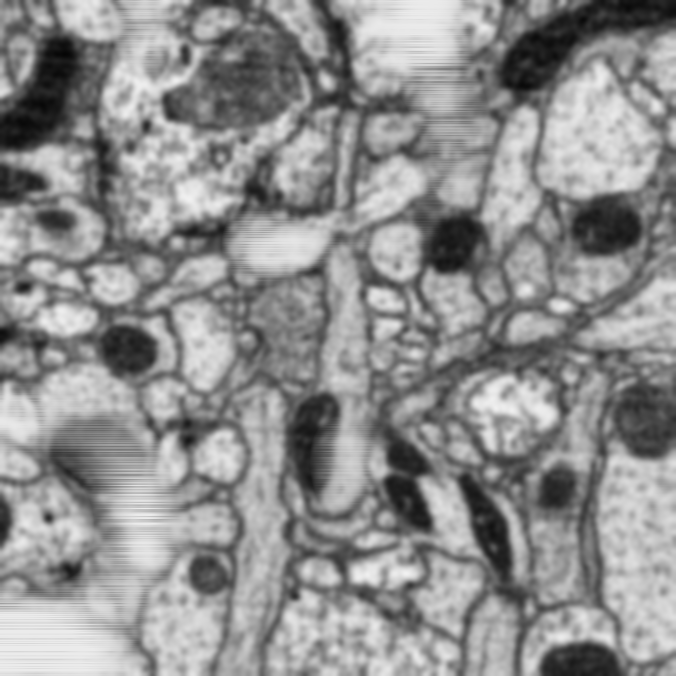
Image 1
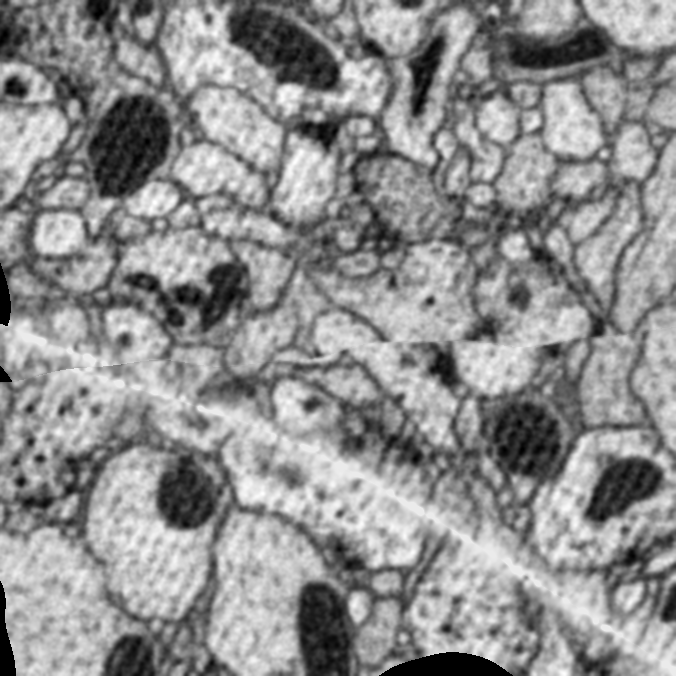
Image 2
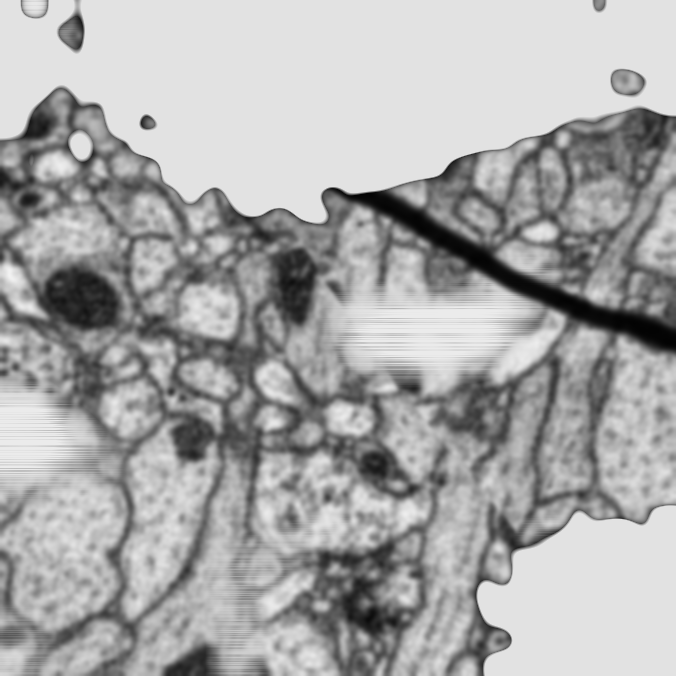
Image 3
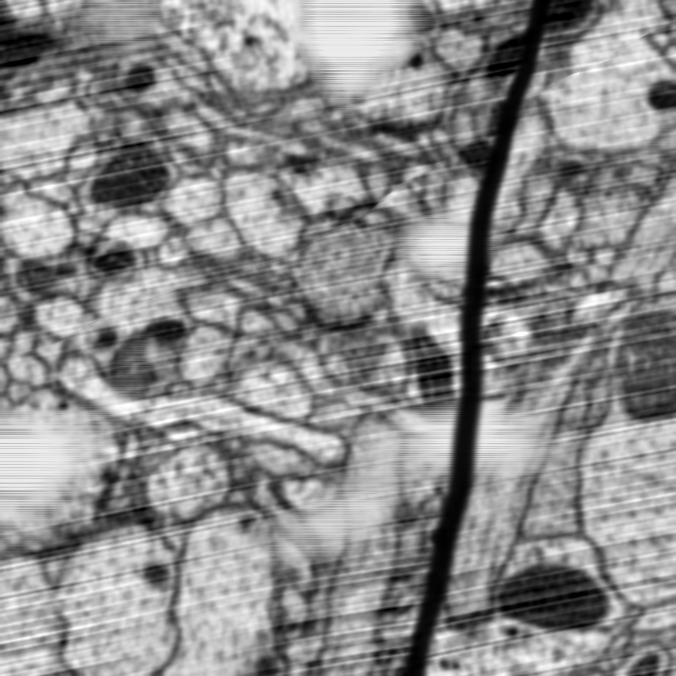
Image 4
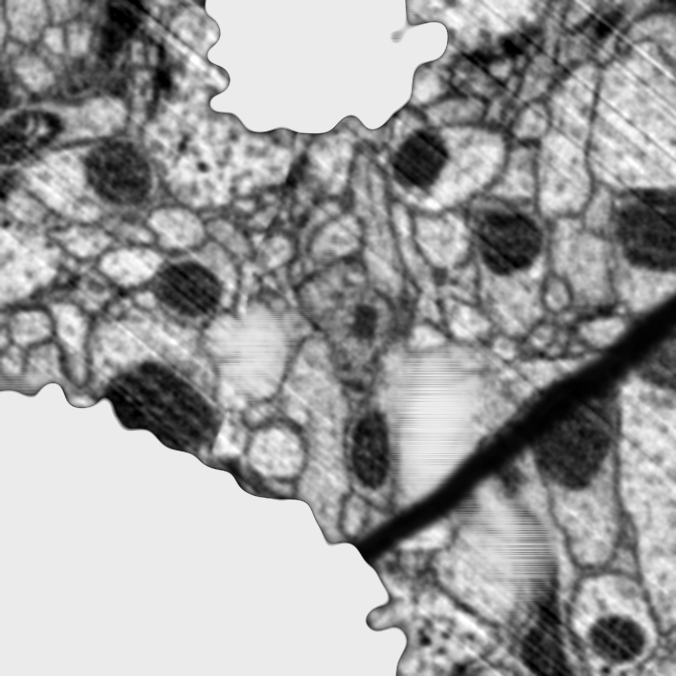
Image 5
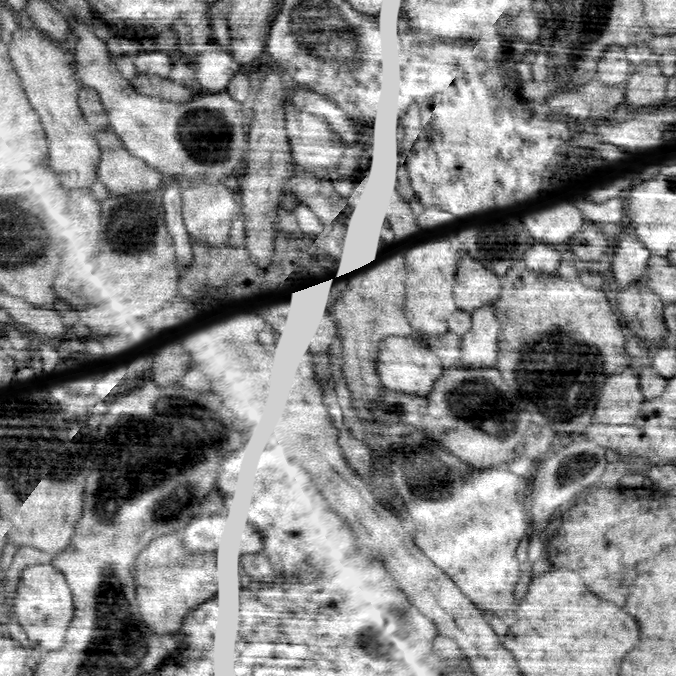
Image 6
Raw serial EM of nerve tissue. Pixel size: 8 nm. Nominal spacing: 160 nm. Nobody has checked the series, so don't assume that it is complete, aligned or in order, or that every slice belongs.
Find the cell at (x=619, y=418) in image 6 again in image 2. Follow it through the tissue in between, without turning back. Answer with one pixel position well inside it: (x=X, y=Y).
(x=65, y=317)

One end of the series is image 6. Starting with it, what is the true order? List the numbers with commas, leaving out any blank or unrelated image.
6, 5, 1, 3, 4, 2

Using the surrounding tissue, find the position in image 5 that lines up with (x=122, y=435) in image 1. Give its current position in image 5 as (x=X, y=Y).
(x=184, y=383)

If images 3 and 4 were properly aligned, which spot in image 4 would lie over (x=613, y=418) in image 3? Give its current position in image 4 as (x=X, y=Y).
(x=607, y=475)

